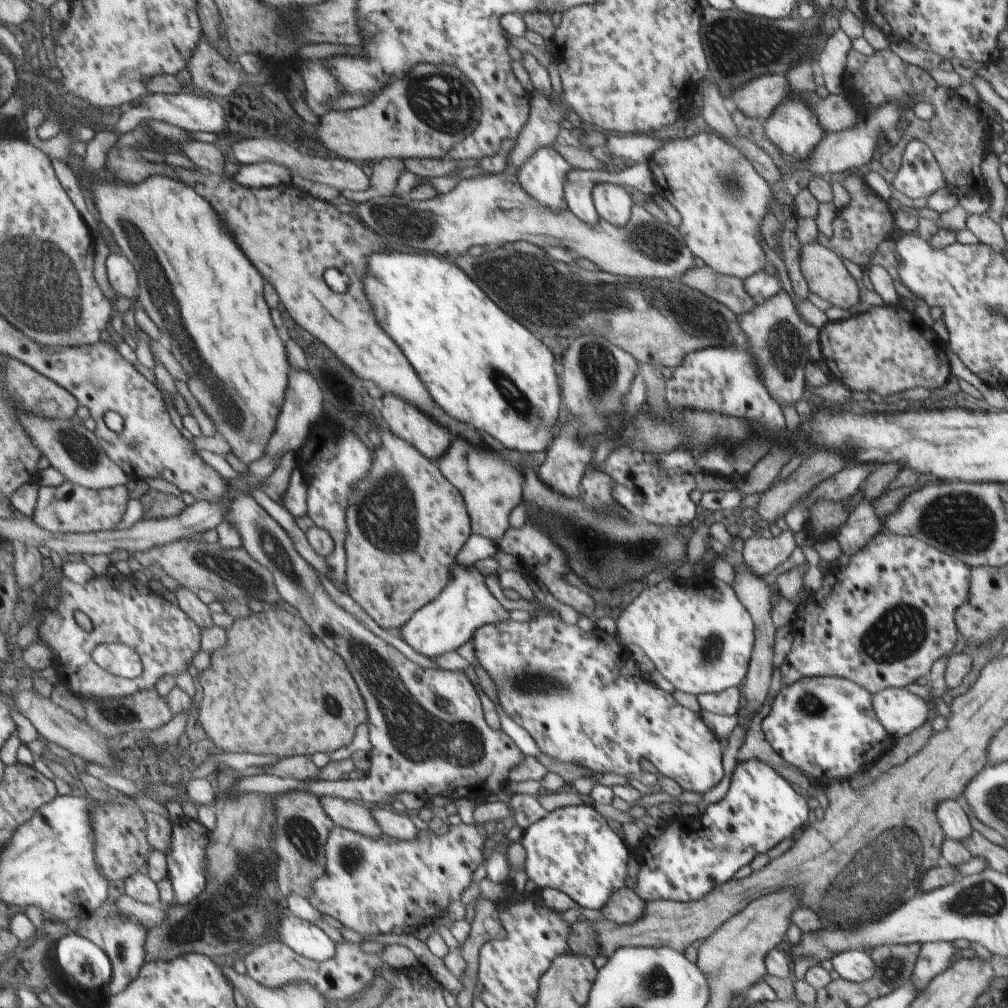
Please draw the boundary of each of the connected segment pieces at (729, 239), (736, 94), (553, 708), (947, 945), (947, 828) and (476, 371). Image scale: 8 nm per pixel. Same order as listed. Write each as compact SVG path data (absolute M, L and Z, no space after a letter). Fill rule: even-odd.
M699 127L691 129L688 138L665 142L663 147L653 154L650 168L658 194L668 200L682 216L682 223L678 228L694 257L702 258L705 264L717 273L742 280L764 270L764 264L768 261L760 248L756 232L760 228L762 216L771 210L772 194L768 184L758 176L752 164L748 164L748 160L742 154L738 154L736 148L724 142L720 135L708 134L707 128Z
M768 73L739 86L728 96L744 116L768 118L789 97L789 81L783 74Z
M554 615L551 616L535 616L526 622L515 622L514 620L504 620L500 624L489 623L474 632L474 654L477 659L476 664L480 668L486 670L486 674L490 676L490 680L496 686L496 698L502 706L506 714L520 727L524 728L535 741L540 752L551 758L563 763L577 763L593 773L616 773L625 776L634 785L646 786L646 784L654 784L660 775L667 776L676 780L683 790L694 790L694 792L703 792L710 790L712 786L716 786L722 776L722 748L718 738L714 736L714 732L702 724L702 718L696 716L692 710L680 706L672 694L666 694L664 690L660 690L654 684L648 684L646 680L642 680L636 664L632 662L632 658L624 658L624 654L614 654L614 650L600 638L590 638L592 634L588 631L580 630L578 625L568 626L564 624L561 618Z
M954 942L924 943L919 948L911 982L918 990L924 991L941 972L948 968L957 953Z
M952 799L938 801L935 804L935 815L946 838L960 841L969 837L973 828L960 803Z
M378 251L373 252L367 258L365 266L365 277L362 277L363 288L372 308L375 319L379 327L385 331L390 338L397 343L403 350L405 356L409 359L409 363L417 371L422 384L434 396L434 402L438 406L444 408L446 414L450 414L452 418L458 418L464 424L470 424L472 428L480 430L480 432L488 432L494 436L496 442L502 447L512 449L521 453L536 454L536 452L546 452L546 444L550 440L550 430L558 418L558 410L560 410L560 388L558 388L558 378L554 372L554 356L552 352L530 334L530 330L526 330L522 324L518 324L514 318L510 318L508 314L504 314L489 296L466 274L454 261L444 260L438 256L430 254L404 253L398 251Z

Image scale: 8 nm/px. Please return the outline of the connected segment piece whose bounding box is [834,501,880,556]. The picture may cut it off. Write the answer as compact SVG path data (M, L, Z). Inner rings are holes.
M863 501L851 512L844 524L837 528L834 538L841 552L852 556L860 552L878 530L878 518L871 506L872 501Z

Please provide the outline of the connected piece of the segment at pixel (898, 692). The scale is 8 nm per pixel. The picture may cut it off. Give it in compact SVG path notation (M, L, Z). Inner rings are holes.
M894 687L873 695L877 719L894 740L910 734L928 719L928 702L904 687Z

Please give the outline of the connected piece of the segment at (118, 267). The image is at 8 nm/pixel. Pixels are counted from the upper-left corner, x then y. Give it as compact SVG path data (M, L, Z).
M111 253L106 265L110 283L116 293L133 299L139 296L139 272L126 255Z

